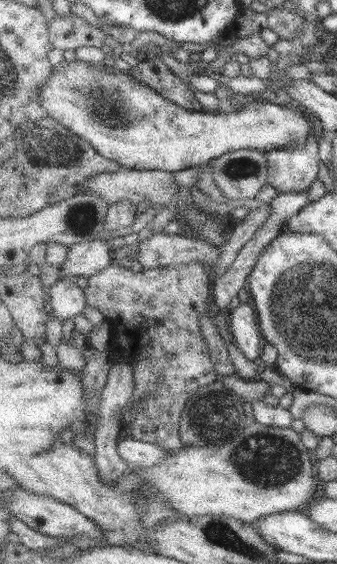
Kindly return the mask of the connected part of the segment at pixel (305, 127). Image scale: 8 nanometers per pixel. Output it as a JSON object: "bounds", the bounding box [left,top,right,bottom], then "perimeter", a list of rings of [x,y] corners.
{"bounds":[39,61,312,173],"perimeter":[[[74,61],[55,66],[54,74],[39,88],[42,107],[53,120],[68,127],[95,146],[106,158],[118,161],[127,169],[140,171],[165,171],[178,173],[194,167],[210,164],[212,159],[240,149],[268,152],[287,146],[299,147],[312,132],[310,120],[294,109],[270,102],[252,102],[242,112],[238,109],[224,114],[215,112],[192,112],[163,98],[151,86],[138,82],[130,73],[122,74],[117,68],[104,68],[99,64]]]}

